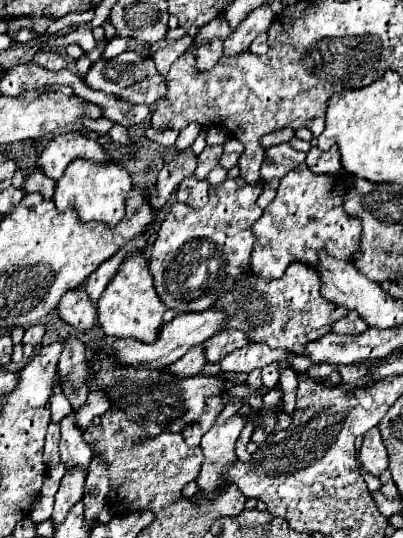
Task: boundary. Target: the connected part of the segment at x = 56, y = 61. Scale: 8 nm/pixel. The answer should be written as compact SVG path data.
M49 50L37 52L37 56L33 58L33 62L37 62L39 66L43 66L43 68L47 68L47 70L51 70L51 72L57 72L57 70L67 68L67 62L65 62L59 54L49 52Z

